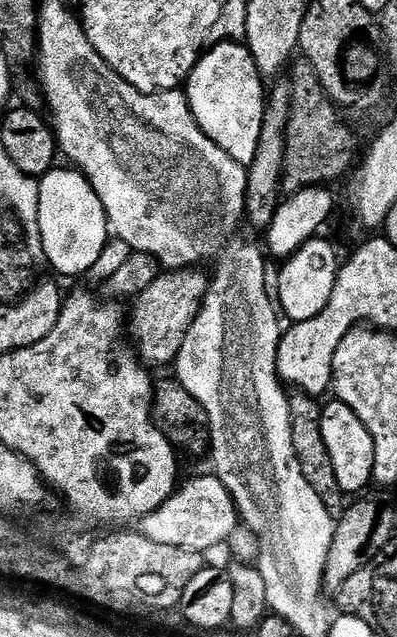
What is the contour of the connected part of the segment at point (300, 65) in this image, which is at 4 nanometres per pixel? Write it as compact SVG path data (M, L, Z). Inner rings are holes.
M306 59L293 61L288 72L288 83L290 117L286 127L286 153L282 167L285 187L295 193L303 188L330 186L333 180L340 179L349 170L354 160L354 136L349 126L342 121L343 113L318 82L313 66Z

